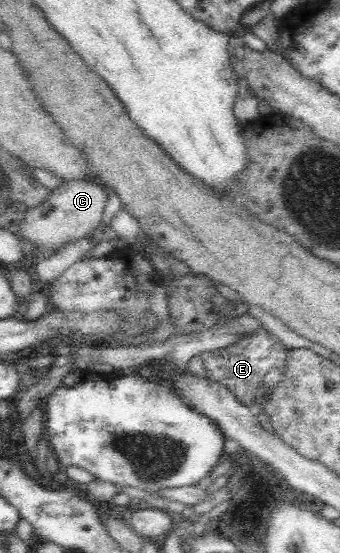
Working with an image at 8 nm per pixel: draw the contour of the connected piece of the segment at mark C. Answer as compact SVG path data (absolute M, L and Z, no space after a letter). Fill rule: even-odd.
M92 178L81 179L81 181L69 181L64 182L53 188L47 197L47 201L43 205L37 205L37 207L28 208L21 219L21 225L19 225L19 234L25 236L26 246L24 250L27 251L27 247L31 246L43 246L49 250L57 250L64 246L66 243L71 243L79 238L85 238L89 233L94 233L98 231L100 225L102 224L102 215L107 203L107 188L98 185L98 181Z

